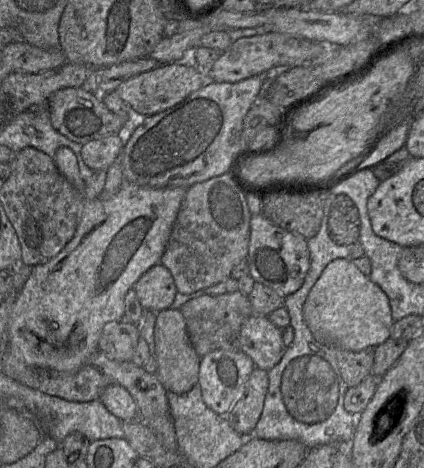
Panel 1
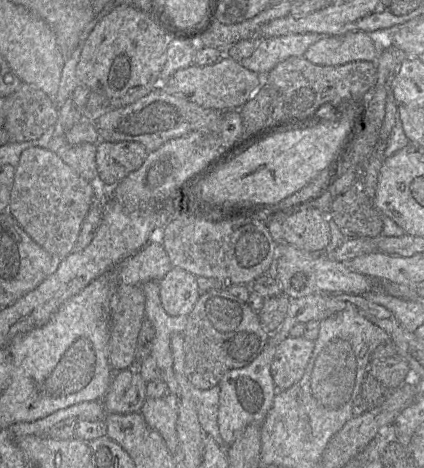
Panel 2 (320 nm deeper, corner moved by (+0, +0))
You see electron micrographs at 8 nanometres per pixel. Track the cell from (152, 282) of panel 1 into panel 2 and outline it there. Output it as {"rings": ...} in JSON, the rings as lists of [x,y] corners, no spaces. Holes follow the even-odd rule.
{"rings":[[[172,267],[159,281],[159,289],[162,307],[171,316],[187,316],[201,295],[197,277],[180,267]]]}

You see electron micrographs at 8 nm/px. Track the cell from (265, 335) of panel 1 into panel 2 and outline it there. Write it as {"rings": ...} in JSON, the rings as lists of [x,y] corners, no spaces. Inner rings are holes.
{"rings":[[[287,337],[276,347],[271,375],[278,391],[297,383],[304,375],[314,342],[303,337]]]}

